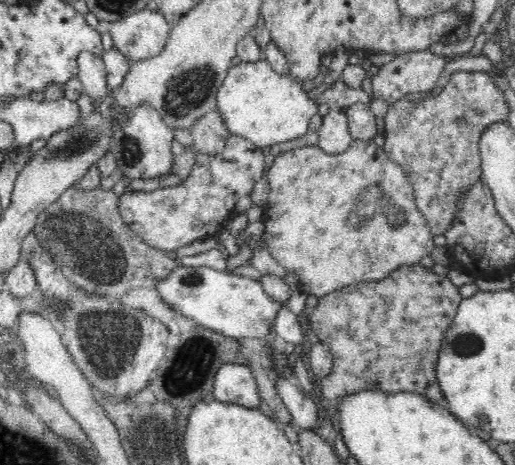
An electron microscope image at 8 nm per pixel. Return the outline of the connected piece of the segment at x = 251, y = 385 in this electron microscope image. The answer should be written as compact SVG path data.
M223 363L214 375L212 393L220 403L233 403L246 408L258 408L258 386L248 366Z

